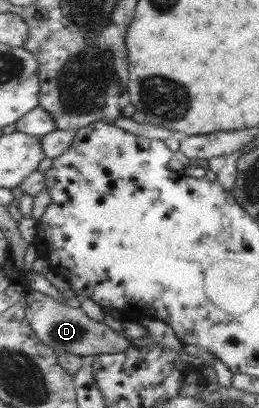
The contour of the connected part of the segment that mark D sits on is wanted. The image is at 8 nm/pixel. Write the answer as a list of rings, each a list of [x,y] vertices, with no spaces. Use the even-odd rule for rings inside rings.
[[[29,289],[27,296],[26,316],[36,336],[57,353],[74,353],[87,358],[101,354],[121,353],[133,346],[125,336],[117,334],[117,331],[111,329],[109,325],[89,317],[81,307],[63,305],[61,301],[32,289]]]

